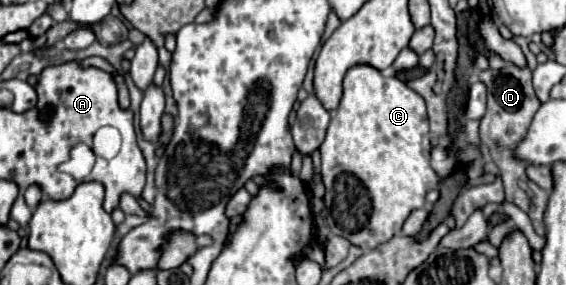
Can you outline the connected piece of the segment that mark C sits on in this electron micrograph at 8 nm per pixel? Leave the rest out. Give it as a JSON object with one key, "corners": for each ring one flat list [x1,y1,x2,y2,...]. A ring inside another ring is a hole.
{"corners":[[369,65,351,67,343,79,341,103,331,117,327,137,319,147,325,209,335,223,335,229,331,231,349,239,351,245,361,247,363,251,387,243,395,233,401,231,409,213,425,205,427,191,439,185,439,177,429,165,429,151,429,123,421,95,417,95,397,77,383,77]]}

